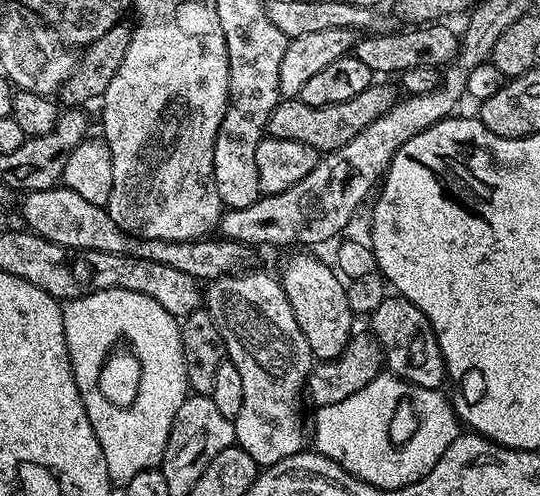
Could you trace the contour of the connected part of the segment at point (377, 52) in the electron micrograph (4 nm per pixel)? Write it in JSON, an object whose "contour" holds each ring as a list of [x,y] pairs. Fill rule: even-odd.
{"contour":[[[415,24],[410,28],[403,28],[407,30],[395,30],[392,34],[371,32],[356,41],[353,53],[355,58],[370,68],[372,75],[375,76],[379,74],[399,76],[409,68],[426,66],[443,68],[459,55],[460,35],[441,25],[443,24]]]}

